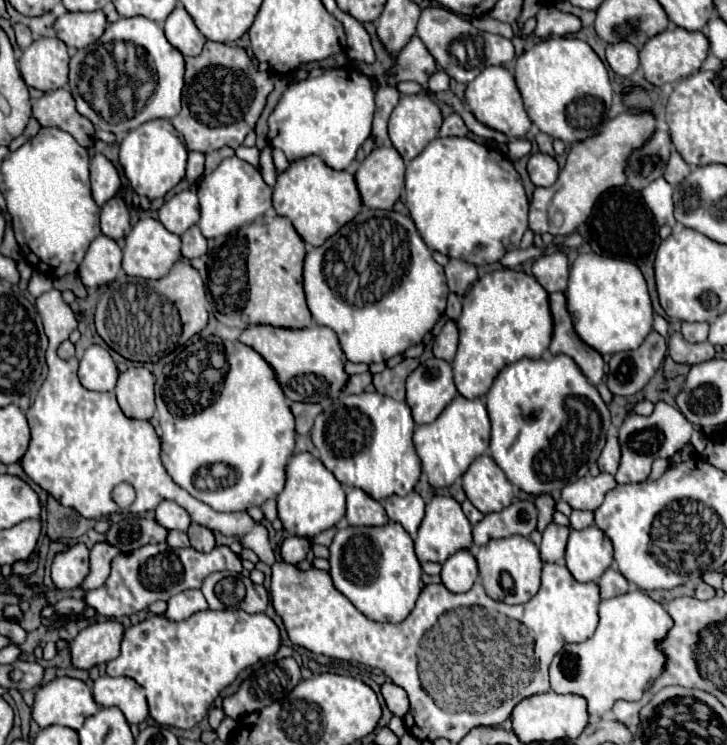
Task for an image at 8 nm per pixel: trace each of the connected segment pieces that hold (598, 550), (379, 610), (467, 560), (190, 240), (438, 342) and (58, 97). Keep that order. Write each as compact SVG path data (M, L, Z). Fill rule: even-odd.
M598 528L572 530L566 546L566 566L580 582L596 582L612 564L612 542Z
M388 522L380 528L368 526L340 526L330 544L330 576L334 586L370 620L376 622L402 622L416 604L422 590L422 568L414 552L414 542L408 532L396 524ZM356 548L364 548L370 564L362 564Z
M460 550L442 564L442 584L450 592L470 590L476 578L478 578L478 566L470 550Z
M198 226L188 228L182 234L182 256L184 258L196 258L196 256L204 256L206 254L206 238L202 236Z
M448 320L434 340L434 356L452 362L456 356L456 348L458 348L458 328L452 320Z
M66 88L46 92L40 100L36 100L34 116L42 126L58 126L60 130L70 132L84 148L90 148L96 140L92 122L76 112L72 94Z

